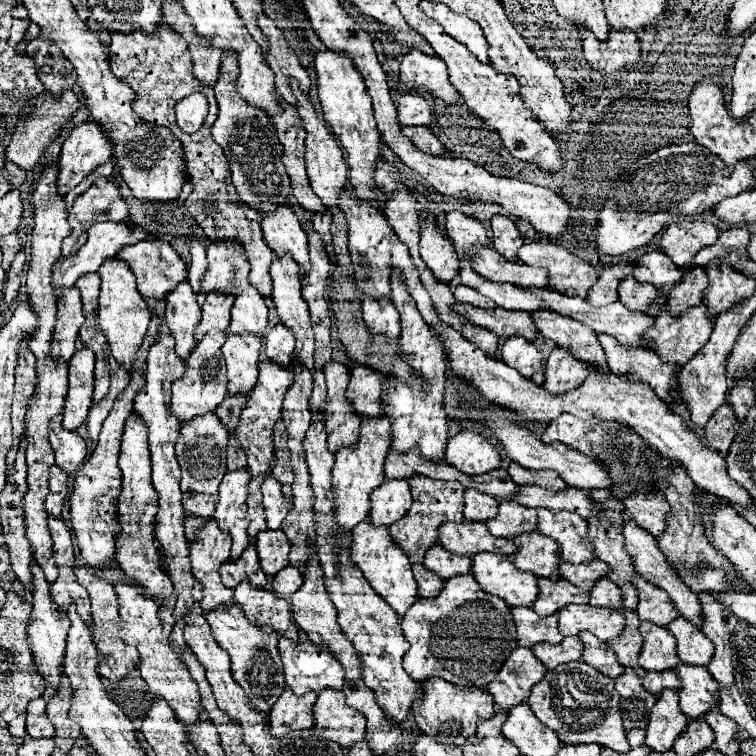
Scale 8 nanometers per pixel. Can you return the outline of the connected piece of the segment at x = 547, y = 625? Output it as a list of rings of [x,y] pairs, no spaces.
[[[512,607],[512,617],[518,629],[518,645],[532,647],[536,643],[558,645],[564,637],[558,631],[556,615],[538,617],[530,607]]]

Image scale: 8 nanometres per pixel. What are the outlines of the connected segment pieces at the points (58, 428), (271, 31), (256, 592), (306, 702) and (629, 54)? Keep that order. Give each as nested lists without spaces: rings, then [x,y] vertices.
[[[56,415],[50,421],[50,443],[56,453],[56,465],[68,475],[74,475],[86,459],[88,449],[84,439],[76,431],[68,431],[62,427],[62,415]]]
[[[262,15],[258,19],[258,23],[260,23],[262,33],[270,41],[268,63],[270,63],[270,69],[276,73],[276,89],[282,93],[286,103],[296,105],[296,99],[290,93],[290,79],[296,79],[300,89],[304,93],[308,93],[310,91],[310,77],[308,77],[306,69],[302,67],[302,63],[298,61],[296,51],[288,45],[284,33],[276,27],[276,23],[270,17],[266,17],[266,15]]]
[[[242,581],[234,589],[234,599],[254,625],[268,625],[280,637],[298,641],[298,627],[292,621],[292,611],[286,599],[278,599],[276,593],[266,589],[254,589],[248,581]]]
[[[288,687],[274,703],[270,711],[270,733],[274,737],[284,737],[288,729],[310,729],[314,725],[312,707],[316,703],[316,693],[308,691],[304,695],[294,695]]]
[[[586,29],[582,33],[582,49],[588,63],[602,75],[618,73],[640,59],[640,43],[636,39],[636,33],[632,33],[630,29],[610,29],[608,41],[598,41]]]

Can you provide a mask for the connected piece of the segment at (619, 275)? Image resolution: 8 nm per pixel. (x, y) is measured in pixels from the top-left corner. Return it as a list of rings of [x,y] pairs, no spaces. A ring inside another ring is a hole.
[[[618,263],[618,265],[612,265],[612,267],[606,267],[598,281],[592,285],[592,289],[588,291],[588,297],[586,301],[592,305],[592,307],[602,307],[602,305],[608,305],[608,303],[614,303],[618,299],[618,283],[620,279],[624,279],[626,275],[630,275],[634,269],[632,263]]]

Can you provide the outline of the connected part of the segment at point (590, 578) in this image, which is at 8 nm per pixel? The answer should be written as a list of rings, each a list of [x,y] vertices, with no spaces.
[[[568,561],[560,563],[560,575],[580,589],[592,589],[592,585],[604,579],[608,571],[610,567],[604,561],[590,561],[590,563],[580,563],[580,565],[572,565]]]

